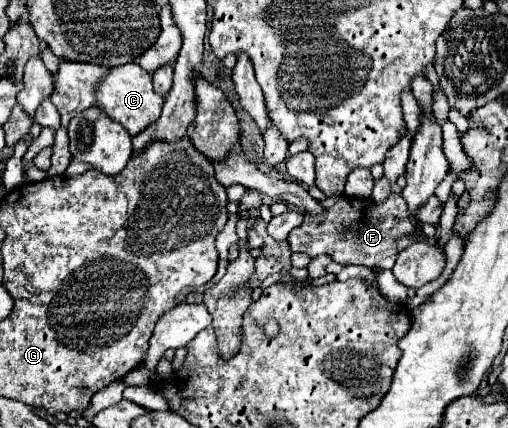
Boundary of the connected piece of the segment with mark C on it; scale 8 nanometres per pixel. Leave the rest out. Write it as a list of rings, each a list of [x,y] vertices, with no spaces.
[[[126,63],[120,67],[110,67],[106,77],[98,81],[96,85],[96,105],[114,121],[118,121],[132,137],[144,131],[148,125],[152,125],[160,113],[164,97],[154,93],[152,89],[152,77],[138,65],[138,63]]]

